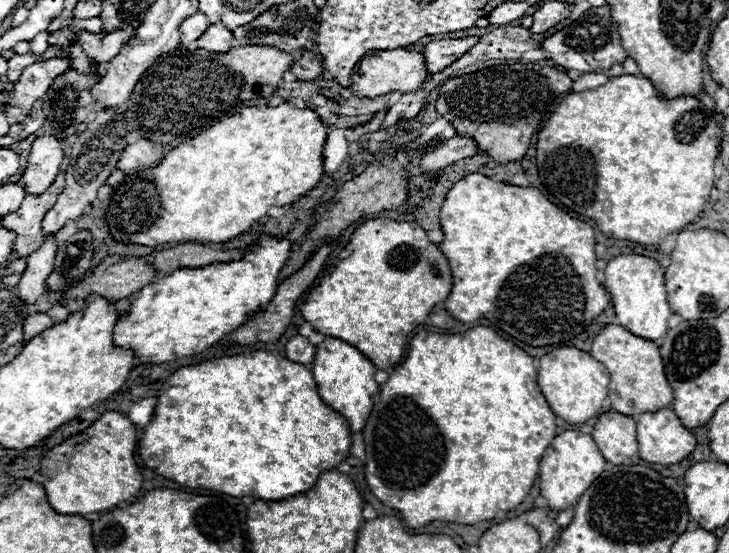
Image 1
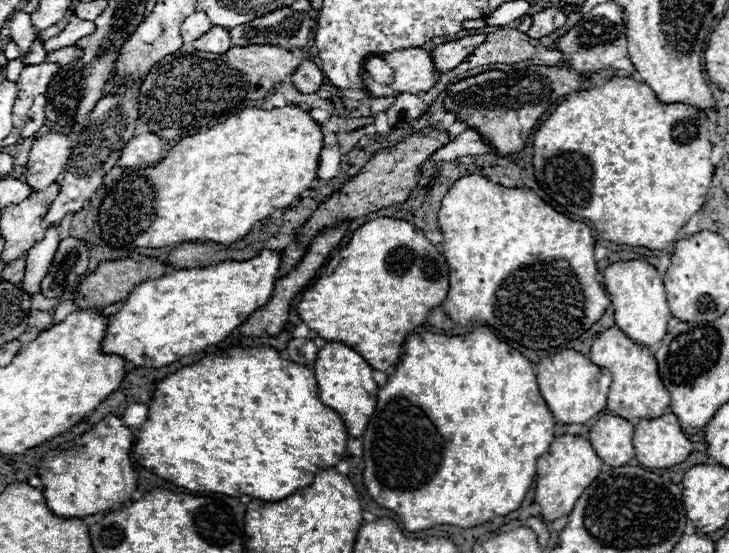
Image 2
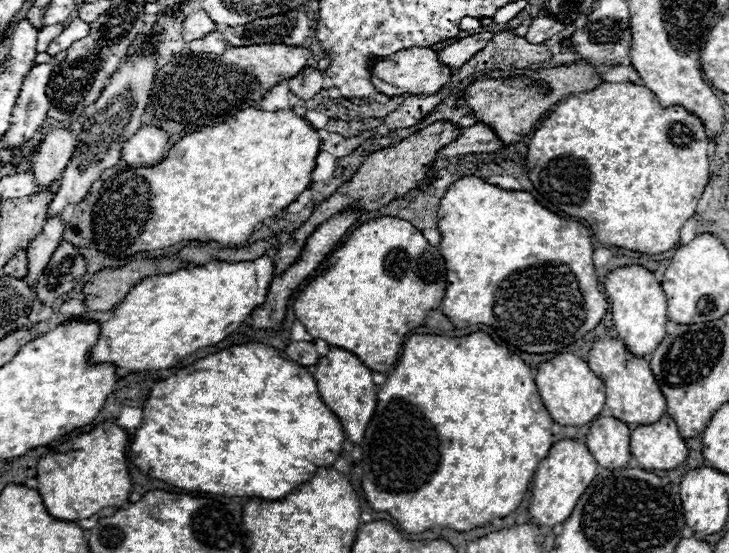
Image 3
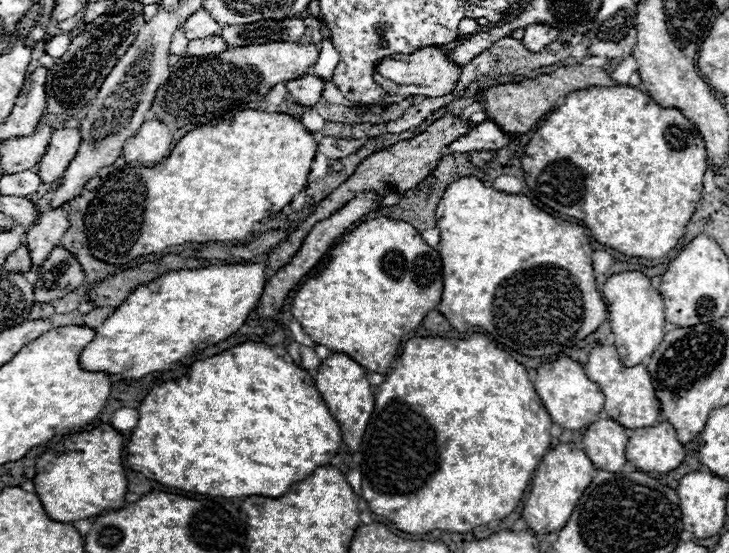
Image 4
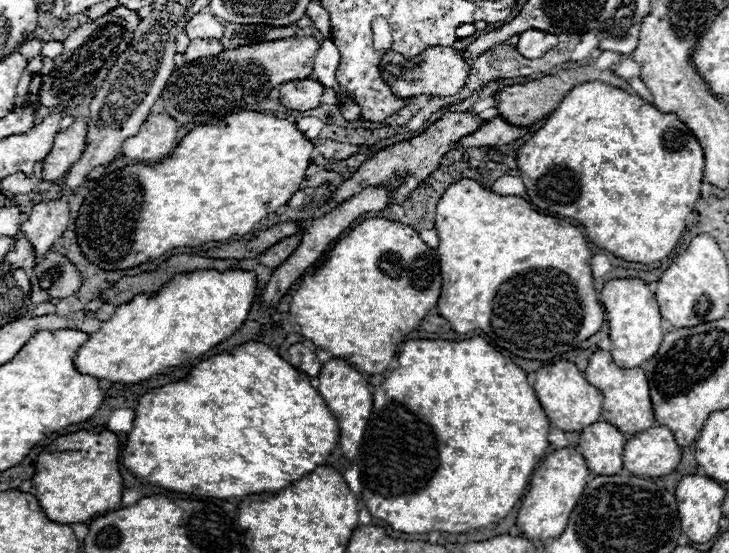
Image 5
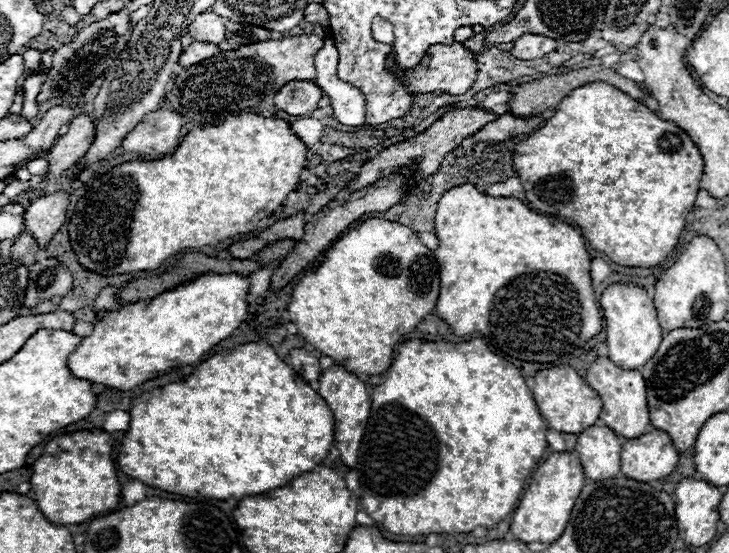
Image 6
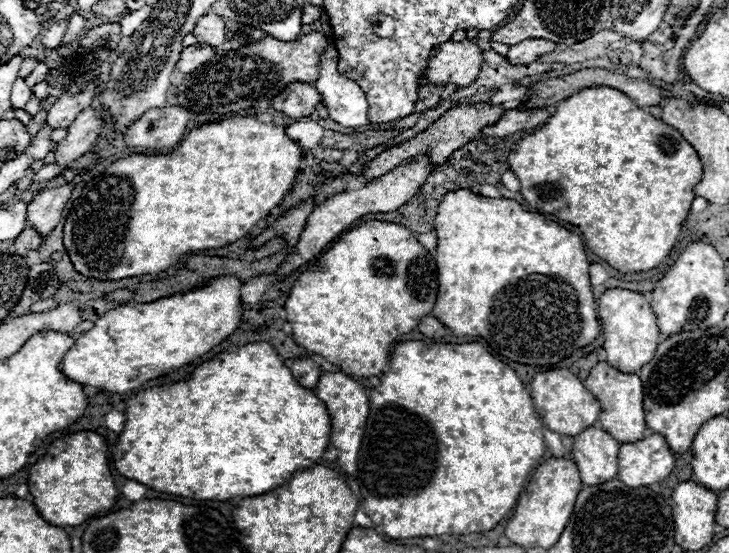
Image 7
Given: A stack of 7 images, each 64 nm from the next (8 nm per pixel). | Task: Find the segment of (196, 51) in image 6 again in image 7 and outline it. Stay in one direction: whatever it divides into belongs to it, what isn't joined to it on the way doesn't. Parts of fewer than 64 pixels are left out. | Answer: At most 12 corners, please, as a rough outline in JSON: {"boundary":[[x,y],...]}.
{"boundary":[[206,44],[188,46],[176,68],[184,74],[214,58]]}

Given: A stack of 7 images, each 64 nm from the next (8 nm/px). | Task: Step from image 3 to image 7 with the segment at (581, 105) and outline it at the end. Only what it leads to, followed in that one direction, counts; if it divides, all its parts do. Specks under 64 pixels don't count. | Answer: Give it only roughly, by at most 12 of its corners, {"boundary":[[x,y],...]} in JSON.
{"boundary":[[614,88],[508,156],[520,194],[612,268],[656,268],[702,180]]}

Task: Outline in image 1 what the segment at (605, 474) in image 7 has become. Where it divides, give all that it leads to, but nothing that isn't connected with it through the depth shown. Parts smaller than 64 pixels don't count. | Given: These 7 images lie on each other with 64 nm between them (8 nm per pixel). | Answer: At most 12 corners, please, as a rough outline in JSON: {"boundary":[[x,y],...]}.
{"boundary":[[602,414],[592,438],[616,466],[638,452],[636,422]]}

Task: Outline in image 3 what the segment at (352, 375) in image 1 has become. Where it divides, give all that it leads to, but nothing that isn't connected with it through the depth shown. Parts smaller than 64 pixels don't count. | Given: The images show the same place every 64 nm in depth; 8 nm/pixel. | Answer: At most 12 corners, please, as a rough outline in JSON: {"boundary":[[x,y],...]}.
{"boundary":[[330,348],[314,378],[346,438],[360,444],[376,408],[372,370]]}

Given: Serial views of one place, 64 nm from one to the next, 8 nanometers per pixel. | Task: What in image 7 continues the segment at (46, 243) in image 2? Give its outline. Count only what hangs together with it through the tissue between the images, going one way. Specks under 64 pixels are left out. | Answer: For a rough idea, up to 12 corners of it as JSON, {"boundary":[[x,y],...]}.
{"boundary":[[74,182],[44,188],[28,204],[42,238],[58,224]]}

